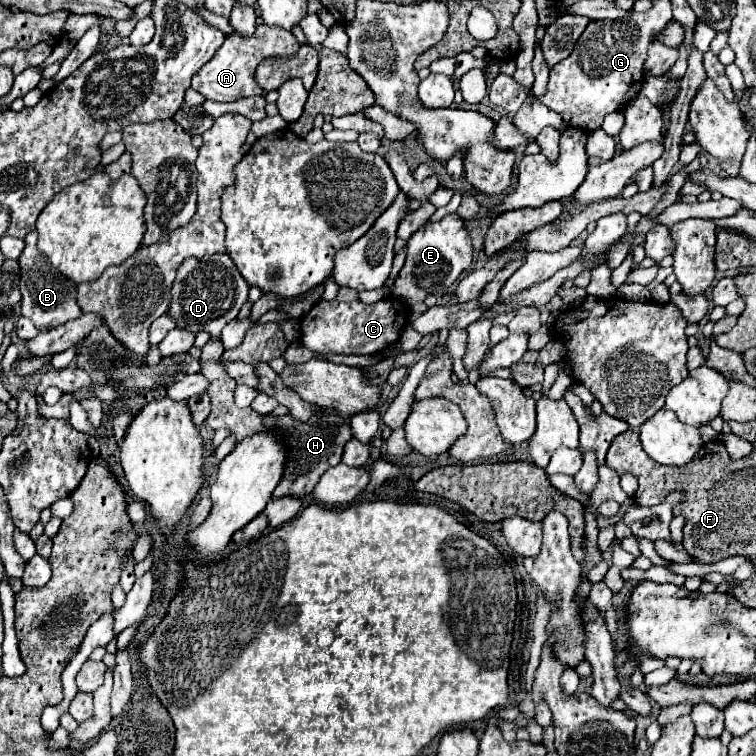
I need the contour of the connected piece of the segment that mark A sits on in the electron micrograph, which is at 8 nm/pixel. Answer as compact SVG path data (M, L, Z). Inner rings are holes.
M258 25L254 35L238 37L232 33L226 37L224 45L216 51L212 61L208 61L198 75L192 77L192 87L212 101L238 101L242 97L262 95L260 85L254 79L256 67L268 57L290 57L298 51L296 37L286 29L270 29L270 25Z

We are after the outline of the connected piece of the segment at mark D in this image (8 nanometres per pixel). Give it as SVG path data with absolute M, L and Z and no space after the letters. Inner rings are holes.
M228 253L208 255L202 259L186 259L178 269L176 281L172 285L170 315L176 319L178 327L188 331L208 331L212 337L220 337L226 323L236 319L240 307L248 301L248 283L242 279L234 261Z

